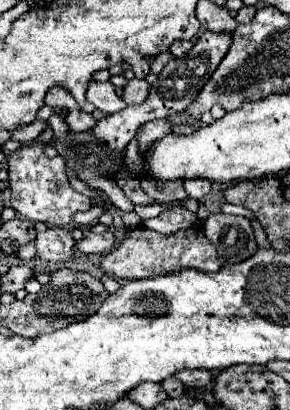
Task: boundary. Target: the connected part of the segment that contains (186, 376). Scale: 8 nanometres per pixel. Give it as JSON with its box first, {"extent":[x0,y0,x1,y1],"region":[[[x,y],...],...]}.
{"extent":[173,368,213,388],"region":[[[197,368],[197,370],[181,370],[181,372],[173,374],[173,378],[183,382],[187,388],[203,388],[213,380],[213,374],[209,370]]]}

